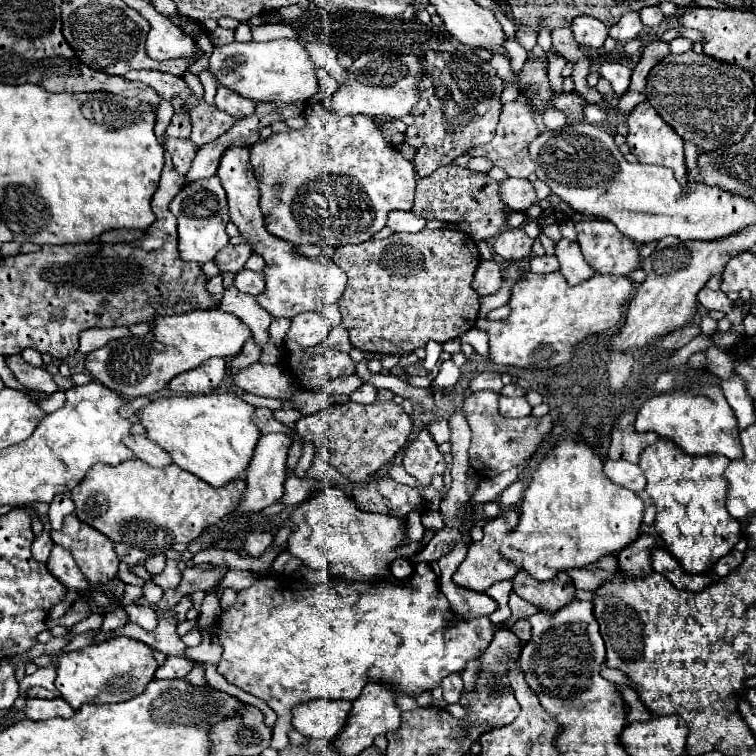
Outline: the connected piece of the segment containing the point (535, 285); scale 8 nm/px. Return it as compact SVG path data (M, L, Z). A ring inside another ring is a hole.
M551 272L545 276L539 274L529 274L525 280L515 282L509 298L511 314L507 320L501 322L491 322L487 318L477 320L477 328L489 332L489 348L491 354L489 358L495 364L503 366L519 366L519 368L551 368L557 364L563 364L571 358L573 346L585 340L591 334L599 334L605 330L611 330L613 326L619 324L623 318L623 306L627 304L629 296L633 290L633 282L627 276L601 276L593 274L591 280L585 280L577 286L569 286L567 280L563 278L561 272Z

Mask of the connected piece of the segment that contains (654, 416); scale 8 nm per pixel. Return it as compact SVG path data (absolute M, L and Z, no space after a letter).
M705 386L699 388L697 392L673 392L647 398L637 412L635 430L655 432L659 438L675 442L683 452L691 456L705 456L715 452L727 456L729 460L743 458L737 418L719 386Z

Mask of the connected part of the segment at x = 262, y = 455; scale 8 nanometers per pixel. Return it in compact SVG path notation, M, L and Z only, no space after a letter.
M263 434L255 448L255 456L247 470L247 490L243 494L241 506L237 514L253 514L261 512L263 508L275 504L285 490L285 476L287 476L287 452L291 446L291 438L287 434Z

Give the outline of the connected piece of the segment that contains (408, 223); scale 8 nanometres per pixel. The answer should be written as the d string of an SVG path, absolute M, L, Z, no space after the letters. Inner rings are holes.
M391 212L387 220L387 226L393 232L419 232L425 228L425 224L427 220L415 216L413 212Z

